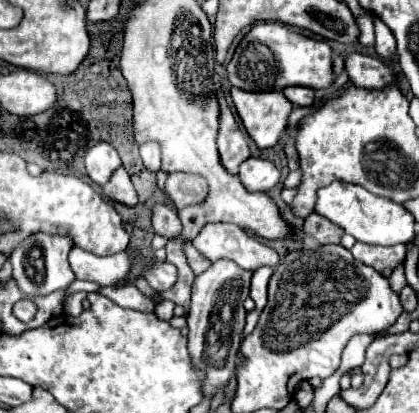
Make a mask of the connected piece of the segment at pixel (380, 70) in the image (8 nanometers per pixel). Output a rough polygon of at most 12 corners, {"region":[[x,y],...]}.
{"region":[[363,53],[345,55],[353,85],[395,83],[387,63]]}

